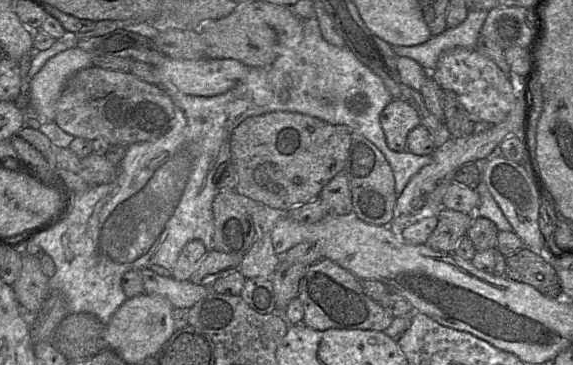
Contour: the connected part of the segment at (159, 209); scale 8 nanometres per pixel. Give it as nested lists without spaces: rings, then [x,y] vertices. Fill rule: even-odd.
[[[316,18],[303,19],[301,33],[296,34],[285,42],[281,52],[270,66],[263,68],[250,68],[247,76],[229,91],[212,97],[186,95],[181,92],[172,92],[171,94],[175,113],[175,124],[173,127],[160,138],[129,145],[123,159],[118,165],[118,175],[114,181],[108,184],[90,186],[90,188],[83,193],[76,194],[75,192],[71,192],[67,196],[66,204],[60,218],[42,233],[36,235],[33,239],[33,242],[38,244],[55,263],[56,272],[51,278],[49,278],[49,288],[50,291],[59,291],[64,295],[68,306],[68,312],[92,313],[97,316],[104,325],[107,325],[118,308],[128,299],[121,285],[121,279],[124,273],[131,270],[149,268],[152,265],[158,265],[172,270],[183,247],[194,239],[201,240],[207,251],[214,250],[212,242],[212,203],[218,190],[213,183],[213,177],[217,168],[222,163],[230,160],[230,138],[232,131],[242,121],[249,117],[276,111],[294,112],[320,119],[332,125],[343,125],[348,127],[352,132],[357,132],[363,135],[381,151],[387,160],[394,175],[397,196],[402,193],[411,178],[432,161],[432,155],[418,156],[408,152],[408,150],[395,152],[387,146],[385,135],[380,124],[380,114],[393,100],[391,94],[385,87],[383,81],[369,68],[363,65],[348,48],[336,47],[323,38]]]

